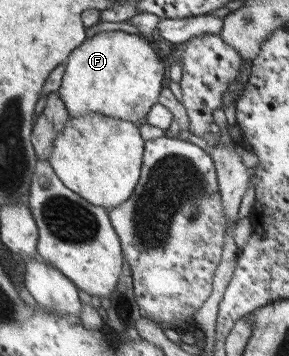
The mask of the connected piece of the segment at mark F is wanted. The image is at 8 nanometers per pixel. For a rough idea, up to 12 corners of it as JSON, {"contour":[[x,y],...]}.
{"contour":[[97,33],[66,62],[70,118],[138,126],[164,66],[136,34]]}

